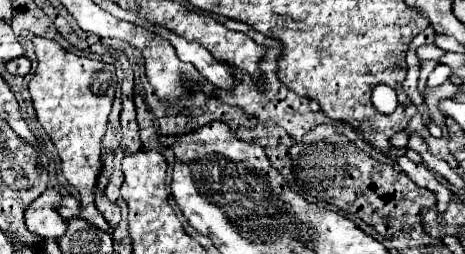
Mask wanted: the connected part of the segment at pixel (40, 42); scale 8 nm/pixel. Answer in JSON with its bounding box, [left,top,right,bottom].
[28,37,116,231]

